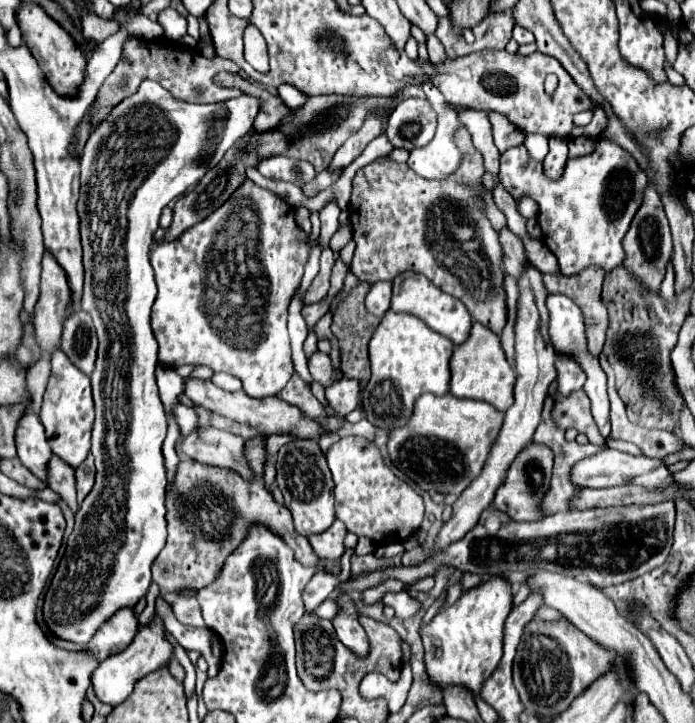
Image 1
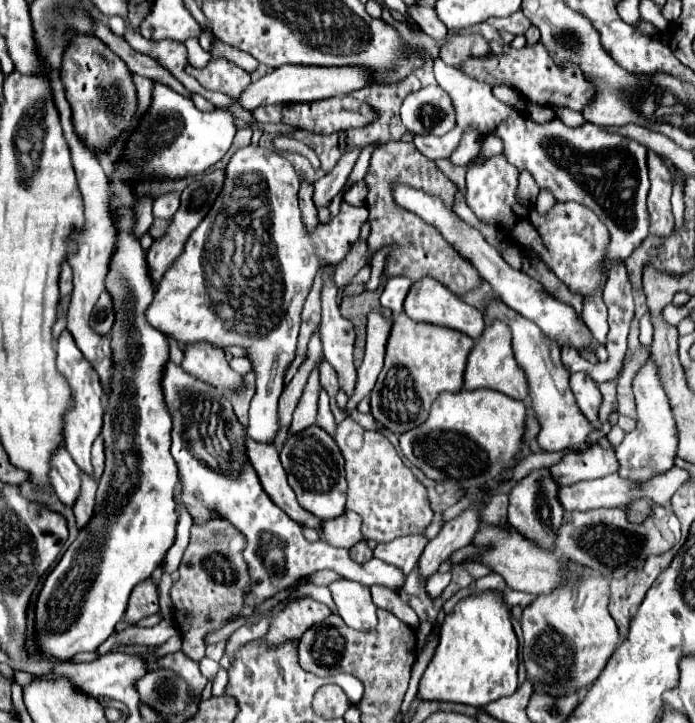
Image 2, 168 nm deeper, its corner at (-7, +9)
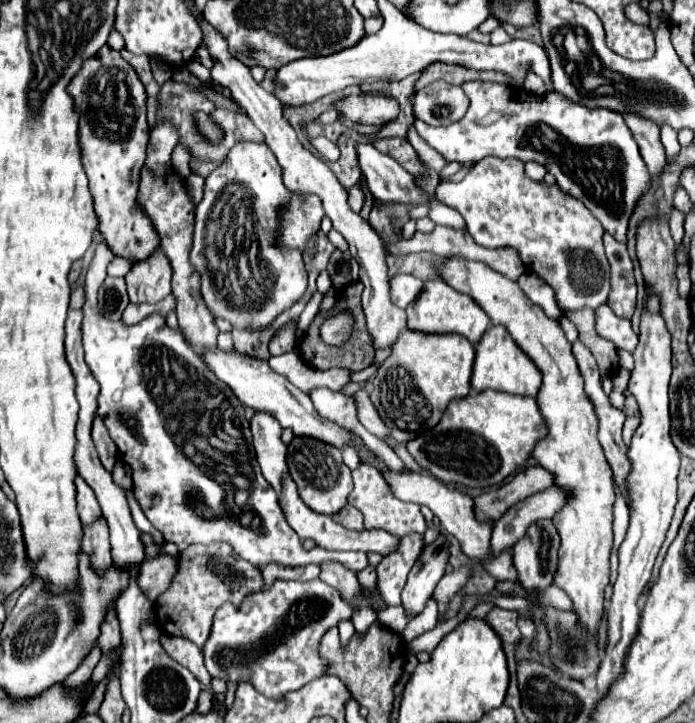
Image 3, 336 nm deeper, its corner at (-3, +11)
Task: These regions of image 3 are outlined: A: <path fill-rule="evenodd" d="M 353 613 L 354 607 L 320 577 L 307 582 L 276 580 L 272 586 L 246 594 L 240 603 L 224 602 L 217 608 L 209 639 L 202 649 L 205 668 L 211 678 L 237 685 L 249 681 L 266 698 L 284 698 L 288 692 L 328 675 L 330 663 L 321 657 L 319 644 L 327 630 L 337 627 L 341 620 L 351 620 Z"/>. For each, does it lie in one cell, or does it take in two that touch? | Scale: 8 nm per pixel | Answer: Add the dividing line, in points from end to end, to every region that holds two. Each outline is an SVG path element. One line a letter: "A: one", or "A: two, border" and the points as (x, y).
A: one

